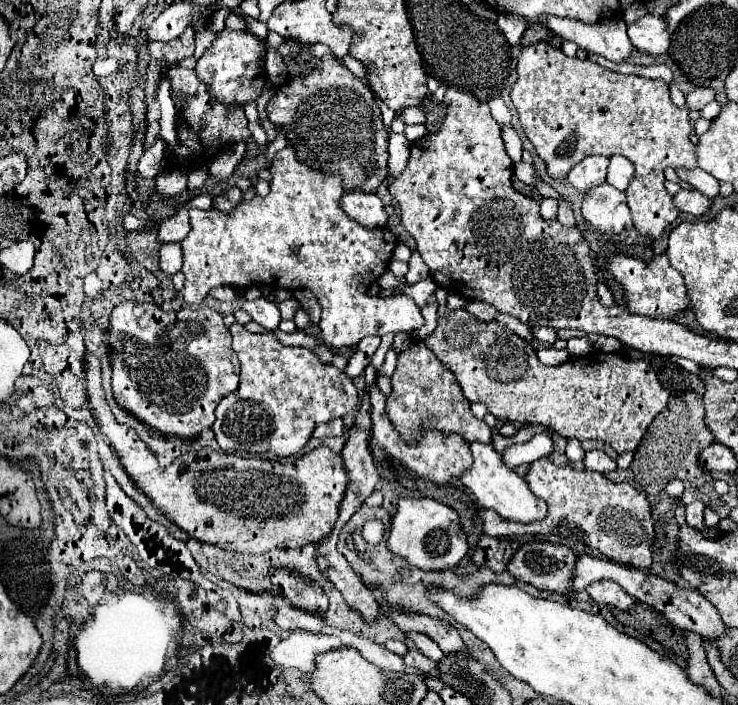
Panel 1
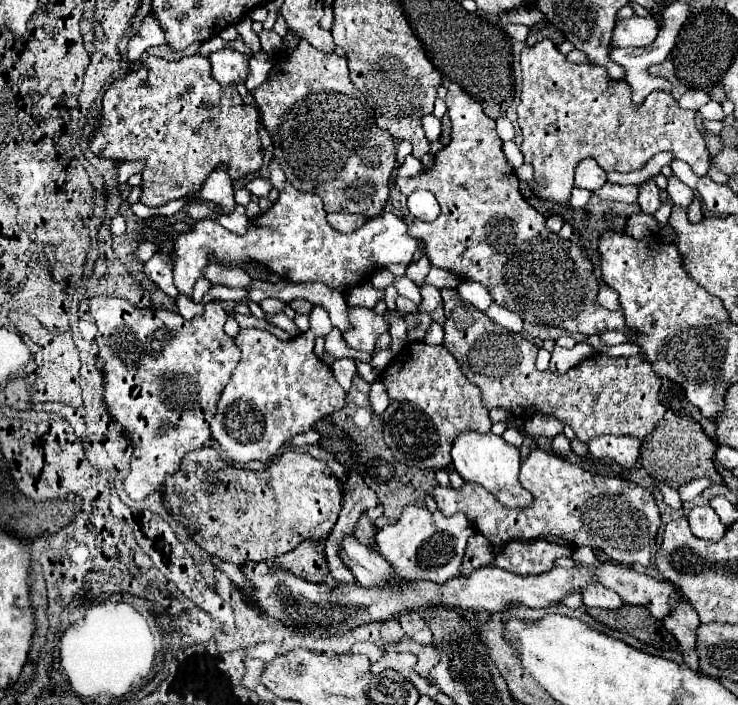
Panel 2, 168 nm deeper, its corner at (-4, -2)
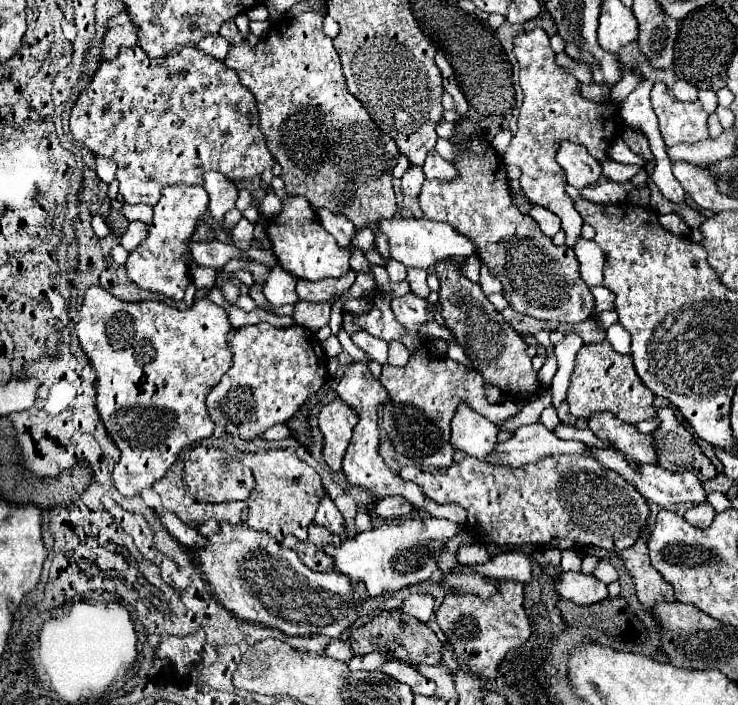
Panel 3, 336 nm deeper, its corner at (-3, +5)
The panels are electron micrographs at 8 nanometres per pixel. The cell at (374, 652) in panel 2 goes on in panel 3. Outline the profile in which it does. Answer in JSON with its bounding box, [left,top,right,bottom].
[323,641,353,661]

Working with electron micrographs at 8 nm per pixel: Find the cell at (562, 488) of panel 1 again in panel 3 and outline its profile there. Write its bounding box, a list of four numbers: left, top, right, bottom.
[399,455,649,553]

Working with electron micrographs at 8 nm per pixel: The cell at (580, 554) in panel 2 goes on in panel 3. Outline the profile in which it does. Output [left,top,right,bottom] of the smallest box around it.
[593,561,619,585]

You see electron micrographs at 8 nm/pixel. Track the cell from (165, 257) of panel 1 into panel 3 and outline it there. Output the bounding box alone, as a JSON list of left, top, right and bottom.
[125,185,209,301]

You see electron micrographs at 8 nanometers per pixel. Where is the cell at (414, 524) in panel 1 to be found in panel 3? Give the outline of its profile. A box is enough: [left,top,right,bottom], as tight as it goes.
[325,519,461,597]

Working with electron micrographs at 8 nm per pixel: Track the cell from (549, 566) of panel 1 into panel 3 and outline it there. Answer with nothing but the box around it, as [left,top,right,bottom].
[457,545,491,565]

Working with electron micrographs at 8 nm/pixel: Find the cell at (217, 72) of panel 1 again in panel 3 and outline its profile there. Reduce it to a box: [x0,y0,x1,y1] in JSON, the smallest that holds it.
[197,35,229,61]

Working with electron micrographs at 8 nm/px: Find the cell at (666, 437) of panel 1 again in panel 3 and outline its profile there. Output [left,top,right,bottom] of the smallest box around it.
[653,407,717,483]

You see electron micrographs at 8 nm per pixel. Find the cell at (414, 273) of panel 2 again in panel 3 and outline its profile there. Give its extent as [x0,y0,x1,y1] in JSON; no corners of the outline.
[407,269,431,299]

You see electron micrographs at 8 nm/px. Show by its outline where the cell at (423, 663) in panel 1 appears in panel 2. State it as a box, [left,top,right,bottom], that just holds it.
[372,652,418,674]

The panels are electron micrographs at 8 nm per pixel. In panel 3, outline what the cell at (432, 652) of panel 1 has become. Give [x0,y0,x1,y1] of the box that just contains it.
[401,593,435,623]

